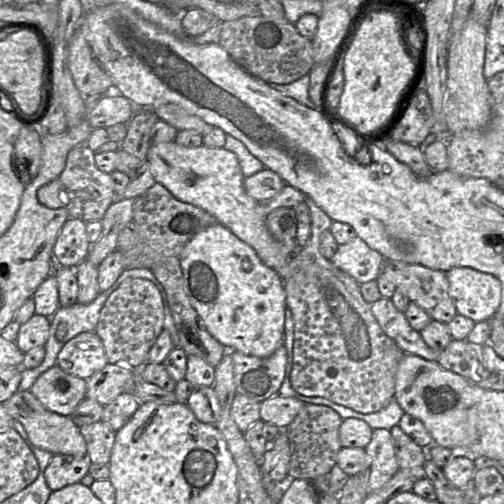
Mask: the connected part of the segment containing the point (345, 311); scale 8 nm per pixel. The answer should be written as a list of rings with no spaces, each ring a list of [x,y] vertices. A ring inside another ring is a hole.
[[[309,197],[305,198],[311,218],[311,236],[289,263],[289,277],[283,279],[286,305],[294,318],[293,365],[290,383],[294,391],[308,397],[323,397],[360,413],[382,409],[394,396],[398,364],[404,354],[388,337],[364,301],[360,285],[346,272],[334,266],[320,252],[321,235],[333,220]]]

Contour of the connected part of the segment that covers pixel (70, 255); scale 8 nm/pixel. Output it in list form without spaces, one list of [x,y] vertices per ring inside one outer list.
[[[69,217],[63,224],[53,247],[53,259],[58,266],[76,268],[89,254],[91,243],[86,222]]]

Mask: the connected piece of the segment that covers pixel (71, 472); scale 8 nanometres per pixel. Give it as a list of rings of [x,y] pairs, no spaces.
[[[88,453],[82,458],[64,454],[53,455],[44,472],[46,483],[52,491],[79,483],[88,474],[91,463]]]

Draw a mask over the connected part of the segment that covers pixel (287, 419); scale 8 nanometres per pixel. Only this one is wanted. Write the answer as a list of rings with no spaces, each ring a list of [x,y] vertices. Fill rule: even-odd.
[[[272,396],[260,403],[260,419],[284,430],[303,408],[304,402],[296,398]]]

